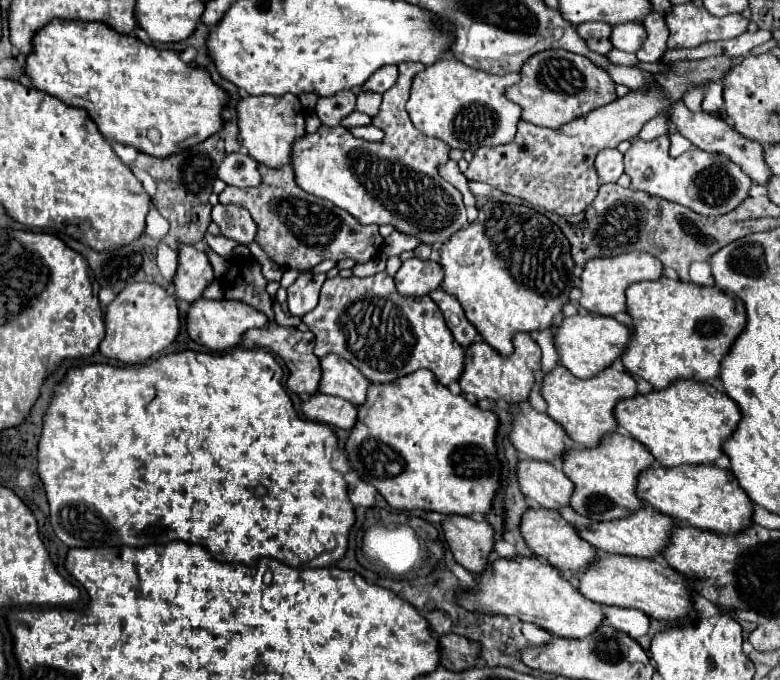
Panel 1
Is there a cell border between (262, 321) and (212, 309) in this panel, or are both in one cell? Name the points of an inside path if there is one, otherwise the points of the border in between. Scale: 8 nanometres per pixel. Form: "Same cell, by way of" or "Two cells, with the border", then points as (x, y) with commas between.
Same cell, by way of (250, 318), (237, 325), (212, 311)

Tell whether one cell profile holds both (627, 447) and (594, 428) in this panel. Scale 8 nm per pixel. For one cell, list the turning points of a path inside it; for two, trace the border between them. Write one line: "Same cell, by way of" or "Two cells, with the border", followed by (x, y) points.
Two cells, with the border (572, 444), (577, 444), (581, 447), (586, 447), (589, 449), (597, 448), (601, 446), (601, 443), (603, 442), (603, 439), (606, 436), (616, 433)

